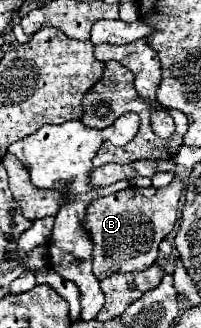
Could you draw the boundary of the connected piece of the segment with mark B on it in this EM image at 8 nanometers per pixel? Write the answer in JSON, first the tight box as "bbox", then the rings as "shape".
{"bbox":[82,179,184,279],"shape":[[[174,179],[166,187],[128,187],[108,197],[92,201],[82,221],[86,233],[92,237],[94,275],[104,279],[112,273],[136,273],[154,265],[158,257],[158,245],[174,229],[178,201],[184,191],[184,183]]]}

